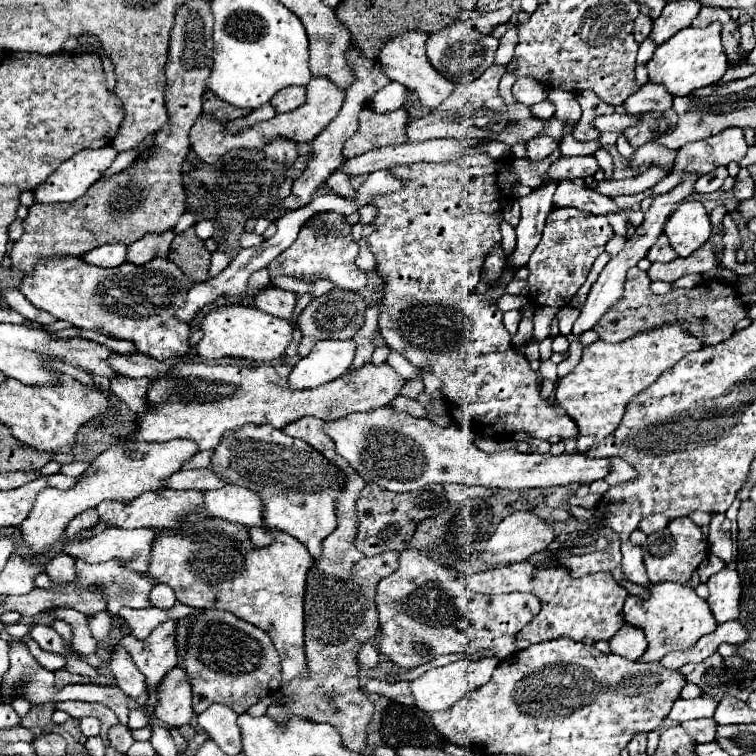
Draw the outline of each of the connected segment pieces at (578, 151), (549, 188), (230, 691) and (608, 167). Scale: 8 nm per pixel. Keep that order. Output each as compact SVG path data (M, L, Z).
M564 131L564 139L560 141L560 151L562 155L592 155L600 147L600 141L588 141L588 143L578 143L572 139L570 131Z
M556 183L546 185L546 189L540 189L538 193L530 193L528 197L520 199L522 219L520 219L520 225L516 227L518 245L516 245L516 251L510 257L510 263L514 267L526 265L530 253L538 245L546 217L550 215L552 207L554 207L554 203L552 203L554 191L556 191Z
M200 609L190 619L188 649L182 663L192 685L196 715L212 703L224 703L234 713L244 713L280 685L280 661L270 637L222 609Z
M600 147L600 149L594 153L594 157L596 157L598 165L604 169L606 179L610 179L610 177L612 177L612 157L610 157L610 153L608 153L604 147Z

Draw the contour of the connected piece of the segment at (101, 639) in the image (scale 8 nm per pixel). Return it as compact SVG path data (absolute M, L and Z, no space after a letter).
M104 611L102 613L96 613L92 617L88 617L88 623L90 623L90 629L92 629L92 635L99 644L109 651L114 649L115 645L109 645L110 635L112 635L112 621L110 621L110 615L106 615Z

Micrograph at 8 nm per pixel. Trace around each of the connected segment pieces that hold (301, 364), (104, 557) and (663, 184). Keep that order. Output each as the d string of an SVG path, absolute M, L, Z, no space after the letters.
M318 341L308 357L300 359L290 375L288 375L288 389L312 389L320 387L328 381L334 381L342 373L348 371L354 359L354 343L348 341Z
M110 527L106 531L102 531L98 537L80 543L80 545L68 545L64 547L64 553L72 555L74 559L84 559L90 563L102 563L102 561L110 561L110 559L120 559L120 561L128 561L128 565L136 571L148 571L150 567L150 553L154 547L154 541L158 539L158 535L176 535L178 531L174 529L150 529L150 527L140 527L140 529L122 529L122 527Z
M724 129L720 133L716 133L714 137L708 137L708 139L702 139L702 141L694 141L690 145L684 145L680 149L680 155L676 157L676 163L674 163L674 173L670 173L668 177L664 177L660 183L656 183L652 189L648 189L646 193L638 193L638 195L630 196L617 196L612 197L612 201L627 211L627 216L631 215L628 208L634 203L641 202L644 197L648 195L662 195L662 193L668 193L670 189L674 189L680 181L682 181L682 175L686 173L698 173L698 175L704 175L712 169L716 169L718 165L728 165L730 161L742 161L744 155L746 155L746 149L748 149L748 143L744 139L744 129Z

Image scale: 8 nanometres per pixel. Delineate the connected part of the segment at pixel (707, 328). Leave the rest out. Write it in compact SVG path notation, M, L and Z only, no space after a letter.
M632 267L626 275L624 295L618 305L610 307L608 313L594 325L594 331L606 343L620 343L634 333L660 327L664 323L682 321L684 327L696 335L704 345L716 345L728 339L734 333L734 325L746 317L746 307L738 299L736 291L730 285L720 281L706 281L704 285L696 285L692 289L674 289L668 295L654 295L650 291L650 279L638 267Z

